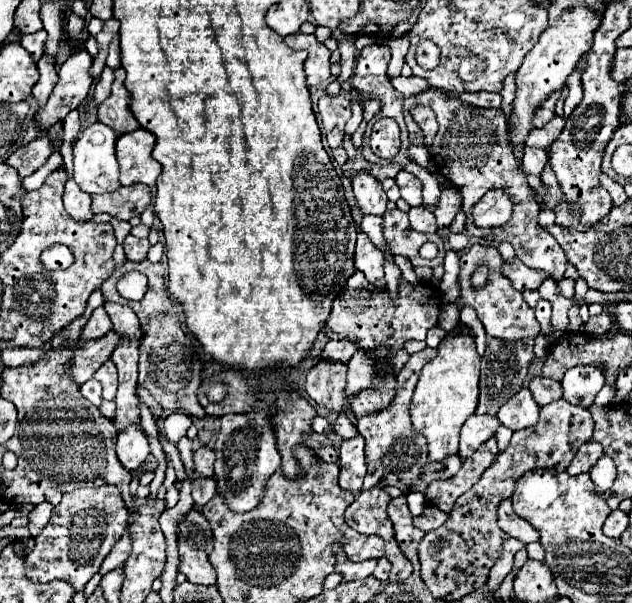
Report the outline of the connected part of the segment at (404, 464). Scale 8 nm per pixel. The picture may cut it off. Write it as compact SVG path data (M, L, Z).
M426 347L420 353L410 355L408 363L402 367L402 371L396 375L396 397L394 401L372 415L364 415L356 419L356 429L358 433L366 439L366 463L368 463L368 475L364 479L364 489L366 487L384 487L384 485L392 485L402 489L404 493L410 491L424 491L432 481L436 479L450 479L458 473L458 469L462 467L462 461L458 455L450 455L446 457L442 463L430 461L428 459L428 447L426 447L426 437L418 431L414 431L410 415L408 415L408 407L410 407L410 399L412 399L412 391L416 387L420 369L424 367L424 363L432 361L436 355L436 349Z

